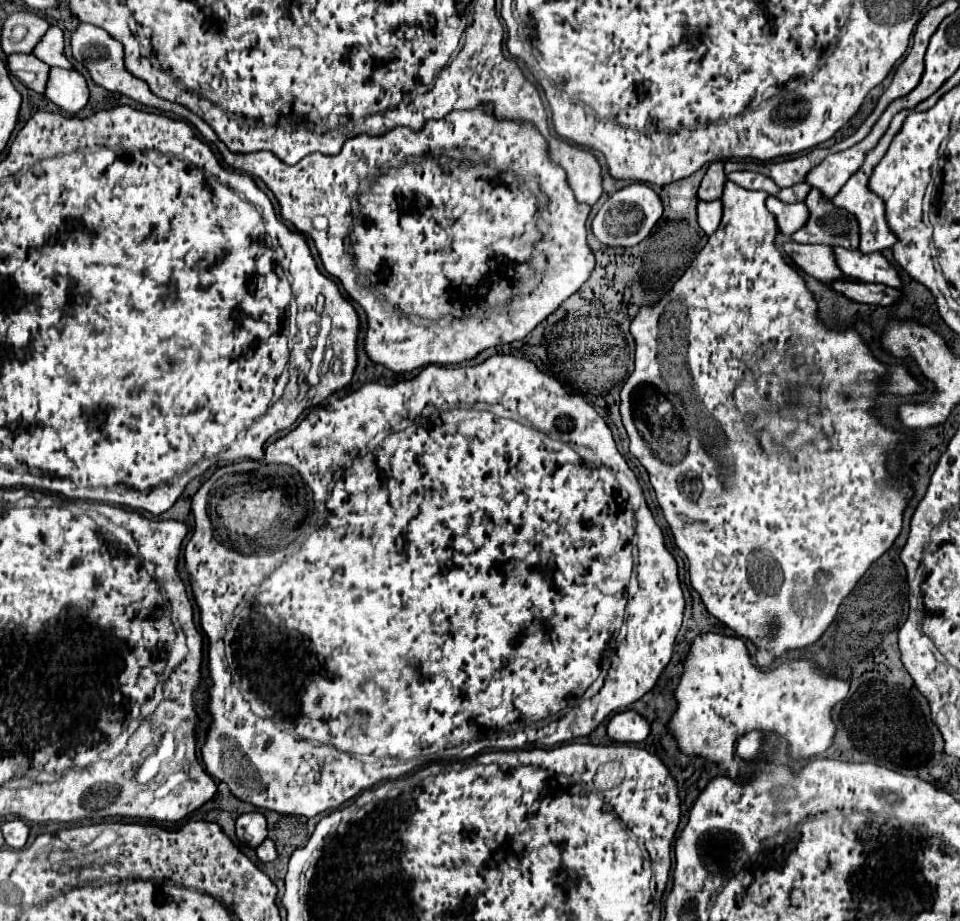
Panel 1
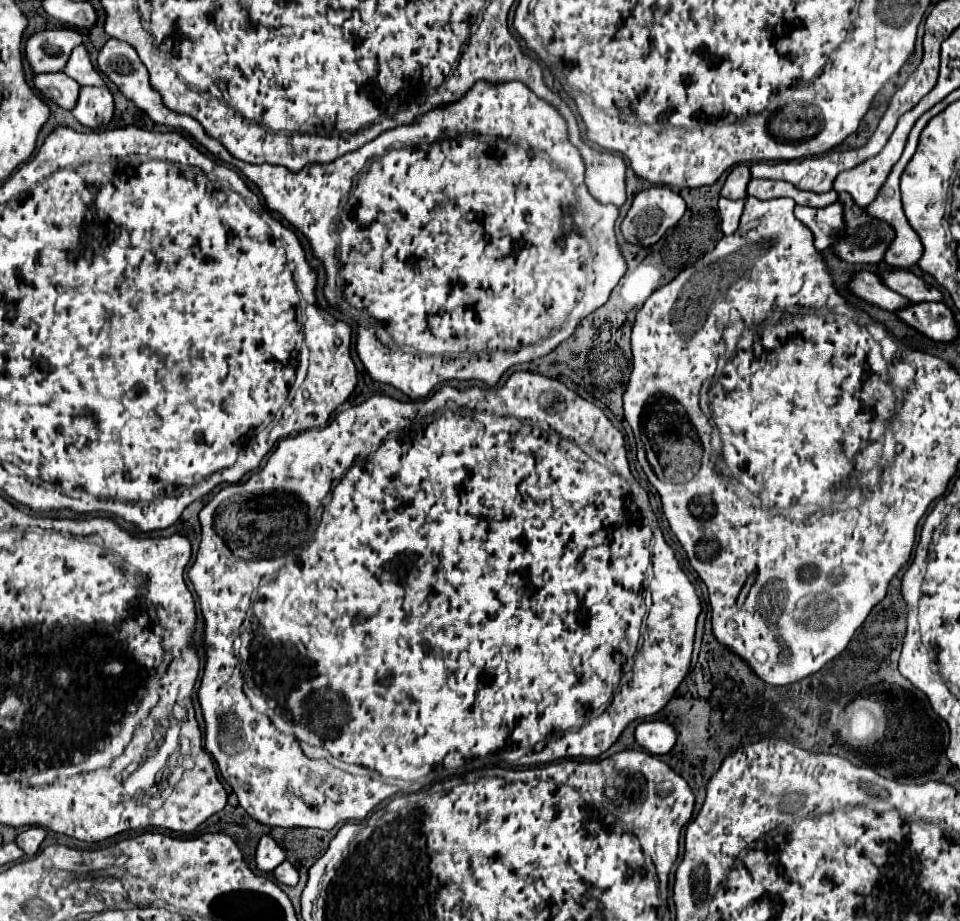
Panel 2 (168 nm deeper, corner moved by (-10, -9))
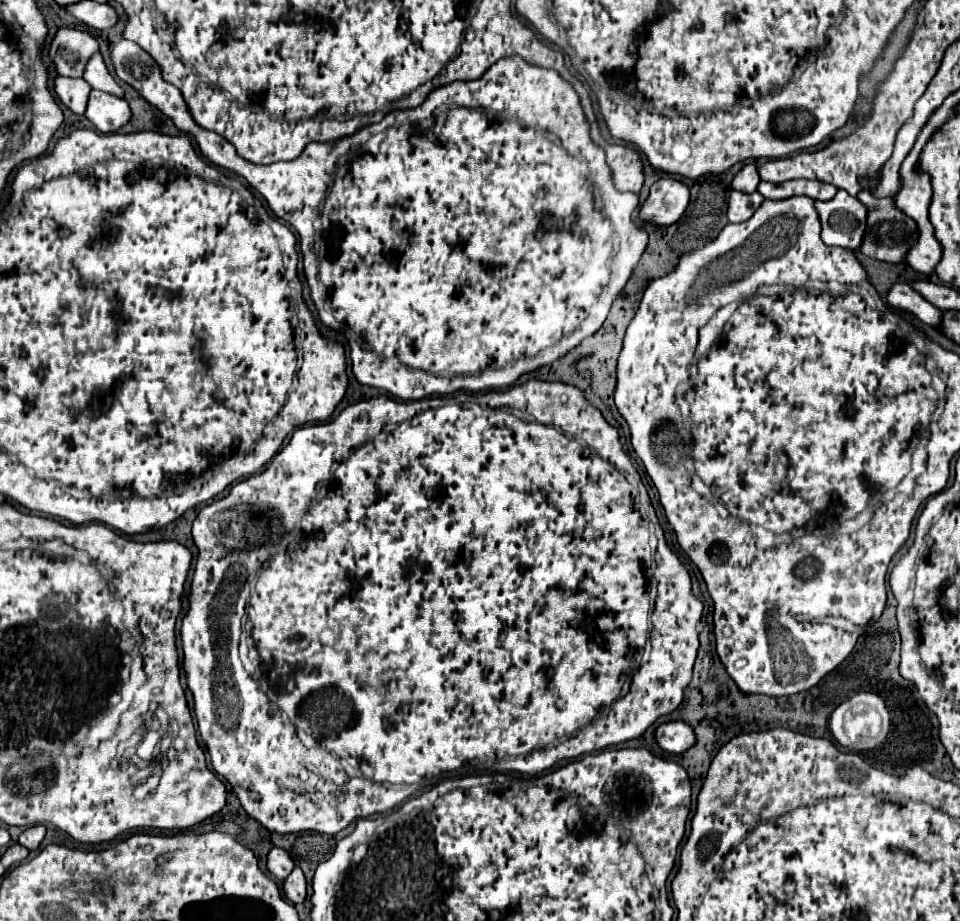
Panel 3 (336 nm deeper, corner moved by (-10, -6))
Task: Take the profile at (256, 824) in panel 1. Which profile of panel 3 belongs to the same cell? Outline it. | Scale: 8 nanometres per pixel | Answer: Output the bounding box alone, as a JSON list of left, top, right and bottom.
[267,848,295,880]

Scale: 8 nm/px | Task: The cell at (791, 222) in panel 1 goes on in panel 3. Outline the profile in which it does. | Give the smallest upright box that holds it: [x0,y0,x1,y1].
[815,190,867,250]

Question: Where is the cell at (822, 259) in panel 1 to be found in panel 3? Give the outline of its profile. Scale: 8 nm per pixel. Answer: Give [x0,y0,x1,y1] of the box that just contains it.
[887,284,941,328]

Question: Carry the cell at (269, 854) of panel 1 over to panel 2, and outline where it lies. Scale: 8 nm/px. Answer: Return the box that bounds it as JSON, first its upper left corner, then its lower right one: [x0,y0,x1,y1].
[273,861,299,887]

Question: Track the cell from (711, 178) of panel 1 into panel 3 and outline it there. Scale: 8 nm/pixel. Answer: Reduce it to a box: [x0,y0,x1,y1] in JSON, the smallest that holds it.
[733,164,759,192]

